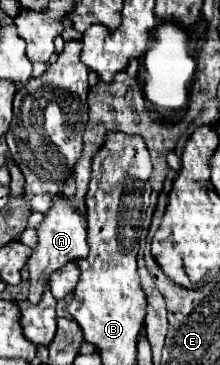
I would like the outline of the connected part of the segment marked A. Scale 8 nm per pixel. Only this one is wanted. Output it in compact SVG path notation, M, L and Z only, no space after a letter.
M56 195L52 201L52 209L46 213L40 229L38 229L38 247L34 249L32 257L28 259L28 267L30 267L30 293L28 293L28 301L32 305L36 305L46 287L50 285L50 277L52 273L56 273L58 269L62 269L68 263L76 263L82 257L88 257L88 241L86 241L88 229L86 229L86 215L82 211L76 211L72 207L72 201Z

